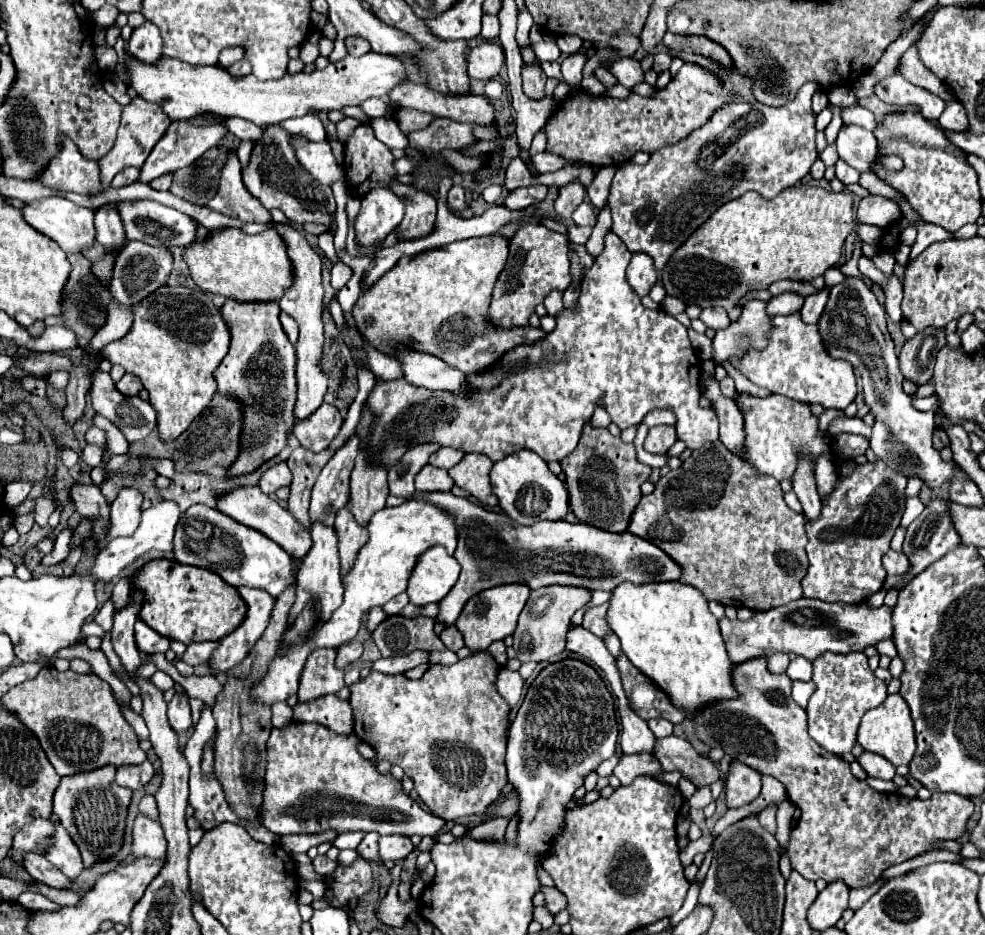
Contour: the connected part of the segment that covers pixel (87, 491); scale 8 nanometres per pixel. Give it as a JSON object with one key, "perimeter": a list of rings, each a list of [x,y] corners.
{"perimeter":[[[76,484],[72,488],[72,500],[76,504],[78,514],[82,516],[96,516],[96,532],[94,538],[100,540],[100,536],[104,536],[104,532],[108,532],[108,512],[110,512],[110,504],[108,500],[104,500],[104,494],[100,492],[98,486],[90,484]]]}

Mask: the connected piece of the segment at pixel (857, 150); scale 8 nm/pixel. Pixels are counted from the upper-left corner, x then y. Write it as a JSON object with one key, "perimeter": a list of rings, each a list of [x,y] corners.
{"perimeter":[[[842,126],[836,146],[840,158],[858,172],[870,172],[872,162],[878,160],[878,142],[872,132],[862,126]]]}

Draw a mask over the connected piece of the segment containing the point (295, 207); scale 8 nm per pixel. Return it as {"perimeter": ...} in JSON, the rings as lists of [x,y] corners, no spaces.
{"perimeter":[[[278,124],[262,126],[264,136],[254,142],[254,150],[250,154],[250,162],[246,168],[242,168],[242,180],[244,186],[266,210],[282,210],[290,222],[304,224],[304,222],[318,222],[330,226],[332,214],[336,212],[336,202],[330,186],[322,186],[318,180],[312,180],[304,168],[300,168],[292,136],[280,128]]]}

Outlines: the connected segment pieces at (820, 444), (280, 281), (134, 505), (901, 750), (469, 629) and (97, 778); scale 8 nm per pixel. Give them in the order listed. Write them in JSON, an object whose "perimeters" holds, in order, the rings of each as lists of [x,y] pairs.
{"perimeters":[[[[740,394],[738,396],[740,400],[740,406],[744,410],[744,430],[746,430],[746,462],[752,464],[760,474],[770,474],[774,476],[776,480],[784,480],[784,478],[792,478],[794,470],[796,470],[796,464],[798,464],[798,458],[796,458],[796,452],[806,452],[812,462],[816,460],[818,454],[828,454],[830,458],[834,458],[832,454],[832,446],[830,446],[830,434],[824,432],[822,436],[818,436],[818,418],[812,416],[808,404],[804,402],[796,402],[796,400],[790,400],[790,398],[784,398],[784,396],[768,396],[768,398],[756,398],[756,396],[750,396],[750,394]]],[[[236,228],[212,232],[206,242],[192,242],[184,252],[184,260],[200,290],[240,302],[276,302],[294,282],[286,244],[274,228],[254,236],[242,234]]],[[[128,486],[122,488],[116,496],[116,500],[112,502],[112,520],[110,520],[110,534],[100,540],[102,546],[106,546],[112,538],[118,536],[130,536],[134,534],[134,530],[140,524],[140,504],[142,504],[142,494]]],[[[890,694],[880,708],[874,708],[872,712],[864,714],[864,720],[858,728],[858,744],[874,754],[884,756],[894,766],[910,764],[914,752],[916,752],[916,740],[914,740],[914,722],[908,710],[908,704],[900,694]]],[[[504,584],[504,586],[484,590],[478,596],[474,596],[472,600],[468,600],[462,614],[456,620],[456,628],[462,632],[464,646],[470,648],[472,652],[482,652],[492,642],[504,640],[506,636],[512,636],[512,632],[516,628],[516,622],[518,622],[518,616],[522,612],[528,596],[530,596],[528,586],[524,586],[524,584]]],[[[104,766],[92,772],[66,776],[54,794],[54,816],[78,846],[86,868],[110,860],[124,844],[124,828],[132,790],[114,784],[114,772],[116,768]]]]}

